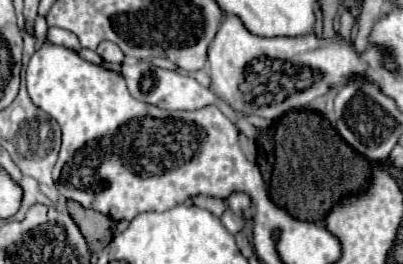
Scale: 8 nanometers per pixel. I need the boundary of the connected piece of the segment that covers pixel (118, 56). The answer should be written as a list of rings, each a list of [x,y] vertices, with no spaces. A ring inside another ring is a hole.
[[[102,42],[96,52],[104,58],[104,62],[118,62],[120,64],[124,60],[124,52],[114,42]]]

